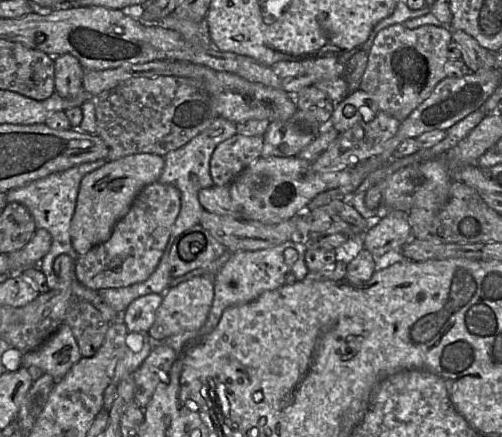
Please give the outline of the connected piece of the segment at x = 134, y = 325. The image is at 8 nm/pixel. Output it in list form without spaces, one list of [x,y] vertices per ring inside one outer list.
[[[148,294],[133,302],[123,312],[123,322],[130,333],[148,332],[162,303],[162,294]]]

